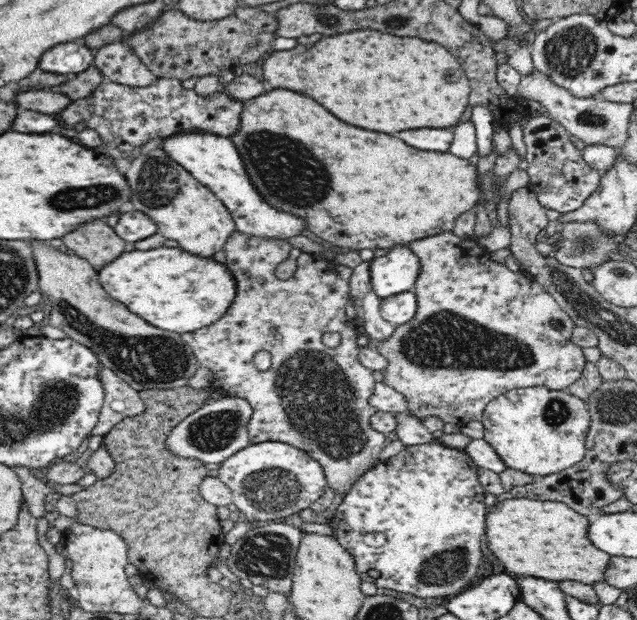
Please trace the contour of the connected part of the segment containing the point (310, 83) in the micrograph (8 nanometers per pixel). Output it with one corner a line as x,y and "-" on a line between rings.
373,30
329,36
311,48
273,50
261,72
271,89
305,92
339,120
385,134
415,128
453,128
470,95
465,71
446,48

